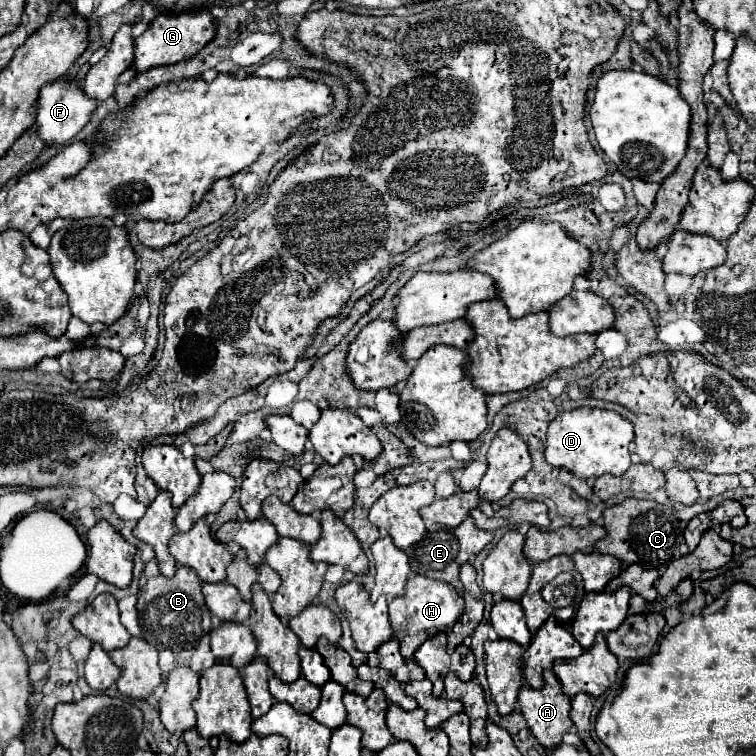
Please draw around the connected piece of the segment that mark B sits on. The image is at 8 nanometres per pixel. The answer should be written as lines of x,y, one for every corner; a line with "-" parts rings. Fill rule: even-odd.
157,560
147,562
145,572
147,584
139,592
139,618
141,618
141,638
145,638
157,650
181,652
195,648
199,640
211,632
211,612
201,594
201,582
195,570
183,566
175,572
173,578
167,578
159,572

